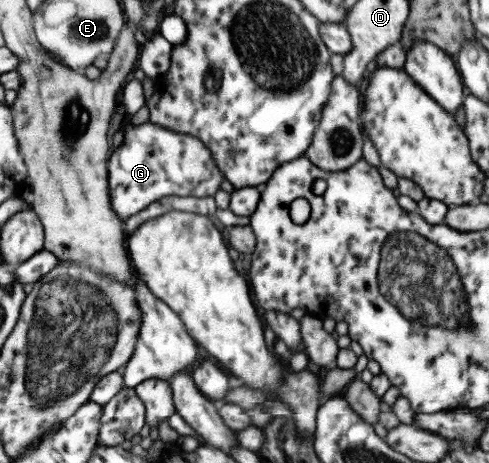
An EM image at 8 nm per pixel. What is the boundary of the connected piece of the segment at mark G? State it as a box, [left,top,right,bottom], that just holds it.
[108,121,225,222]

